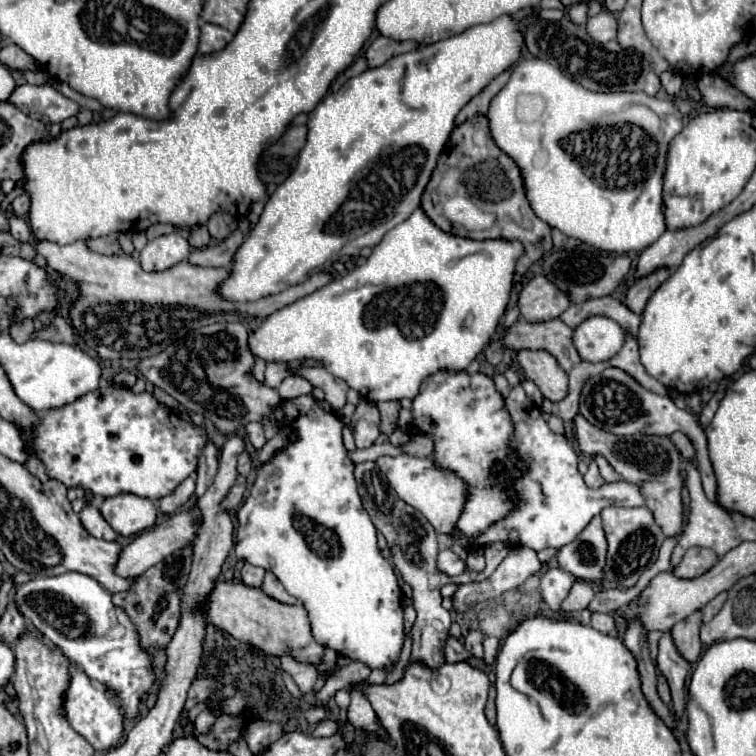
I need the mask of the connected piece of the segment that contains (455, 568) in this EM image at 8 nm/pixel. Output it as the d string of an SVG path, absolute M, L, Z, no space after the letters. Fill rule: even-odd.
M442 549L438 553L438 569L448 577L456 577L464 571L464 561L450 549Z

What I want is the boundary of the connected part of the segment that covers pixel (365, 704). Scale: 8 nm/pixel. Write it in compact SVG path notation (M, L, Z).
M350 689L350 697L352 697L352 703L348 707L348 721L356 729L366 731L368 735L374 733L374 737L382 737L384 741L388 741L388 733L380 725L380 721L376 717L370 701L360 691L356 691L356 689Z

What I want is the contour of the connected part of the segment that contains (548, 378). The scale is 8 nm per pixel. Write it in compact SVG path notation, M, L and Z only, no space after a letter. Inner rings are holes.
M520 349L518 363L526 377L538 385L542 395L552 403L560 401L568 393L568 375L558 361L544 349Z

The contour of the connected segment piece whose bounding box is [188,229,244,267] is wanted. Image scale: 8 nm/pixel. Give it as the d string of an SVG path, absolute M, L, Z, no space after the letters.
M236 229L222 243L192 251L188 261L194 265L200 265L200 267L230 267L234 263L234 253L238 251L238 245L242 245L242 241L244 241L244 235Z

